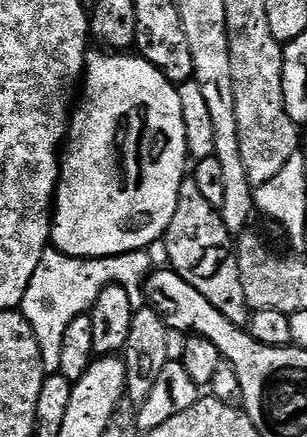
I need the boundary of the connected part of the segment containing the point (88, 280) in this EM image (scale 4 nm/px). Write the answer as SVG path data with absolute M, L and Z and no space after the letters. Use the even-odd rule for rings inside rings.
M54 247L45 250L41 263L37 263L37 271L33 271L33 279L29 279L21 306L23 318L33 327L33 335L37 335L44 374L59 372L65 330L73 319L90 314L93 303L97 303L97 295L101 295L107 285L125 287L125 291L129 291L129 303L133 303L136 310L144 308L145 286L153 269L151 255L140 251L116 257L70 257Z

